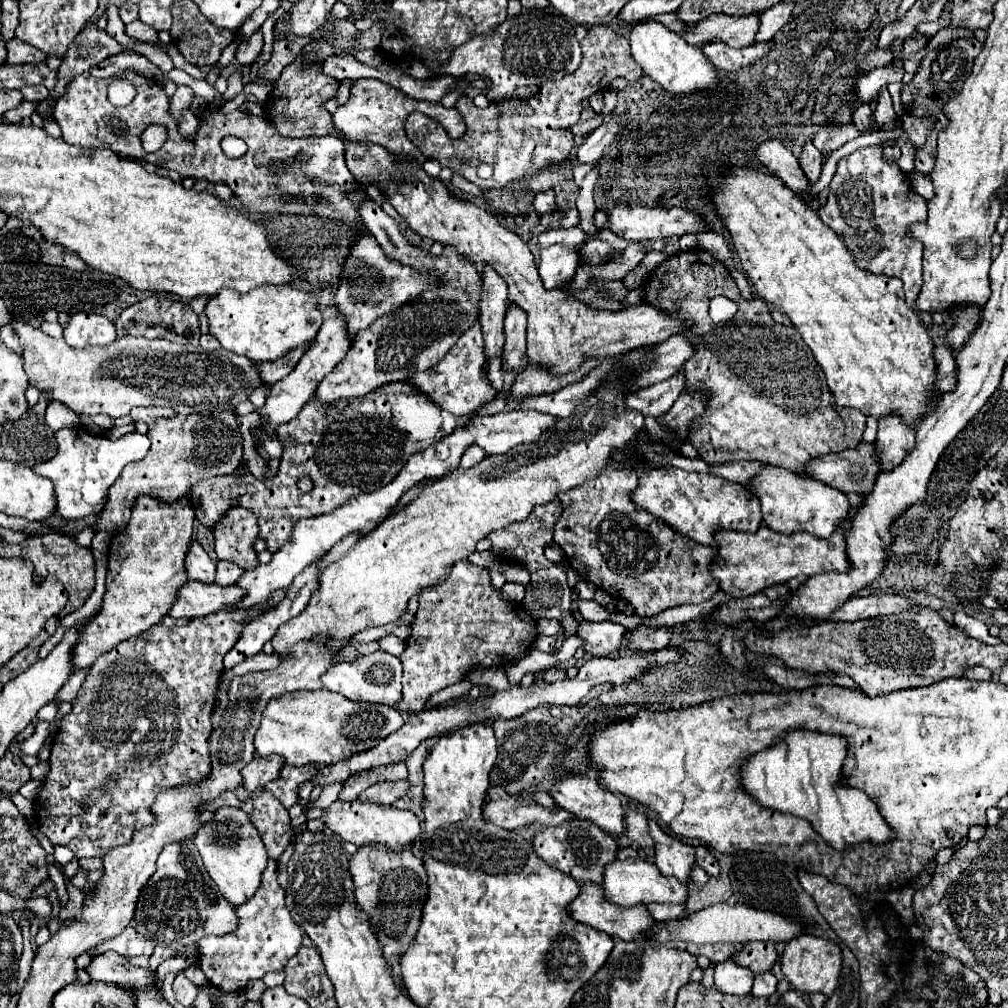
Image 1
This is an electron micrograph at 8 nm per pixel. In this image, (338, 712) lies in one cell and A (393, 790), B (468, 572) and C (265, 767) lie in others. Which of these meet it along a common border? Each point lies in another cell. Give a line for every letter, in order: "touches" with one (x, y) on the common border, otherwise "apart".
A: apart
B: touches (400, 712)
C: touches (272, 754)

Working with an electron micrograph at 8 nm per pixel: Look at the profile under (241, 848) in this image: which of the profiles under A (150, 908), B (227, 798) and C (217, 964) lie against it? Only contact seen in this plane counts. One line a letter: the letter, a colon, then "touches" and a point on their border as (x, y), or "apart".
A: touches (209, 875)
B: touches (228, 805)
C: touches (257, 888)

